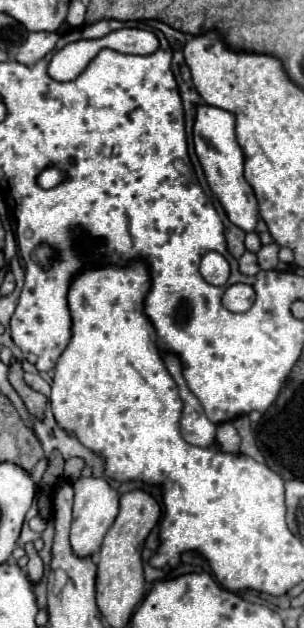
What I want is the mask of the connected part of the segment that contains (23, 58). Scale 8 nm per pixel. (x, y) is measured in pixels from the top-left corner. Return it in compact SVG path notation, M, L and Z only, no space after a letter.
M30 32L26 42L20 46L16 60L22 64L34 64L36 60L44 58L50 50L54 50L58 42L56 32Z

